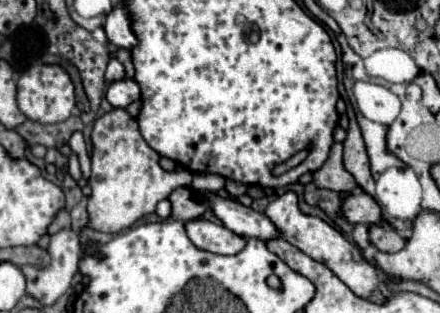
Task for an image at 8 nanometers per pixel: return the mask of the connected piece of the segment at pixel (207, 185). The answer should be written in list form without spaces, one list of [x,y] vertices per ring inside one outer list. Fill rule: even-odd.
[[[196,173],[191,187],[195,190],[217,192],[225,187],[226,179],[211,173]]]

